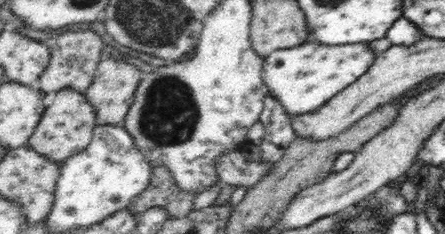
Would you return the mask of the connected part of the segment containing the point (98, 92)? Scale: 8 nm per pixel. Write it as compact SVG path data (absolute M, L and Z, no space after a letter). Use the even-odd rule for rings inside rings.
M107 58L99 62L93 80L85 92L87 100L95 107L97 126L122 124L129 107L133 104L135 91L143 75L135 65L125 60Z

